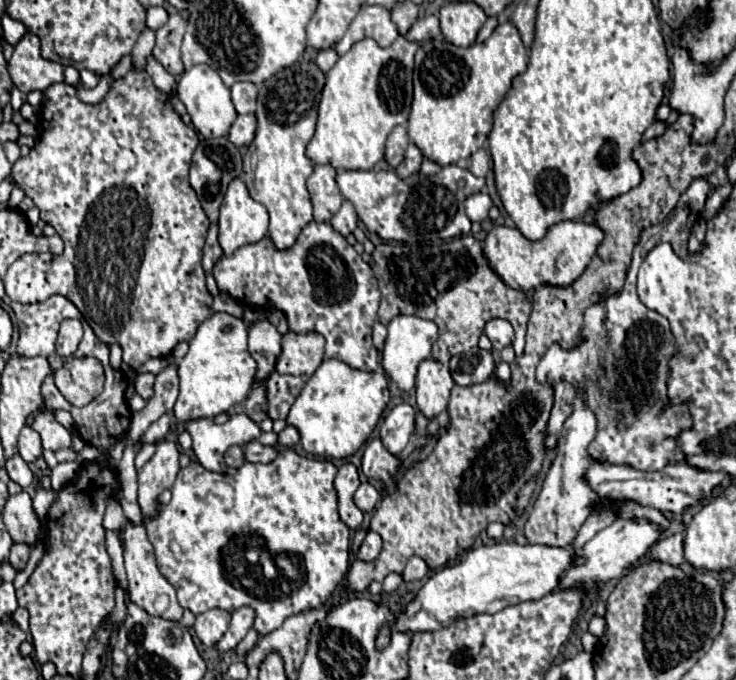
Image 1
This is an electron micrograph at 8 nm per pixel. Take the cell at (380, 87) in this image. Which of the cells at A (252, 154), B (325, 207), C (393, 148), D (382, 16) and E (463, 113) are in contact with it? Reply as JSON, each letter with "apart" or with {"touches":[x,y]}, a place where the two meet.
{"A":{"touches":[315,122]},"B":{"touches":[326,162]},"C":{"touches":[387,138]},"D":{"touches":[373,39]},"E":{"touches":[410,109]}}

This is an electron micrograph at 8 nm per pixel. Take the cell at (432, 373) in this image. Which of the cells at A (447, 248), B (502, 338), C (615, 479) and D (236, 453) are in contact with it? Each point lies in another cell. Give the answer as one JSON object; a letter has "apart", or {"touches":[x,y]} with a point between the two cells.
{"A":{"touches":[439,361]},"B":"apart","C":"apart","D":"apart"}

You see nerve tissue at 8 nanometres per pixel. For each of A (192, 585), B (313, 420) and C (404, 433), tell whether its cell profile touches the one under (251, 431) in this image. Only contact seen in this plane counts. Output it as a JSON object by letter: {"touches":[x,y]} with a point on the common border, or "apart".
{"A":{"touches":[207,469]},"B":"apart","C":"apart"}

